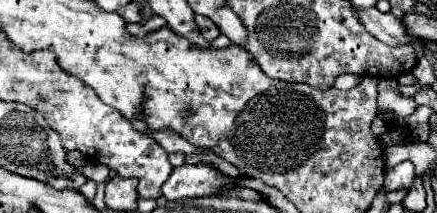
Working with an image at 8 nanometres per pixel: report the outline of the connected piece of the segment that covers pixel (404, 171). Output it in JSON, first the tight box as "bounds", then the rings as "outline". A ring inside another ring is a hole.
{"bounds":[385,160,415,190],"outline":[[[405,160],[405,162],[397,164],[395,168],[387,170],[387,174],[385,174],[385,188],[387,190],[409,188],[413,178],[415,178],[415,166],[413,166],[413,162]]]}

